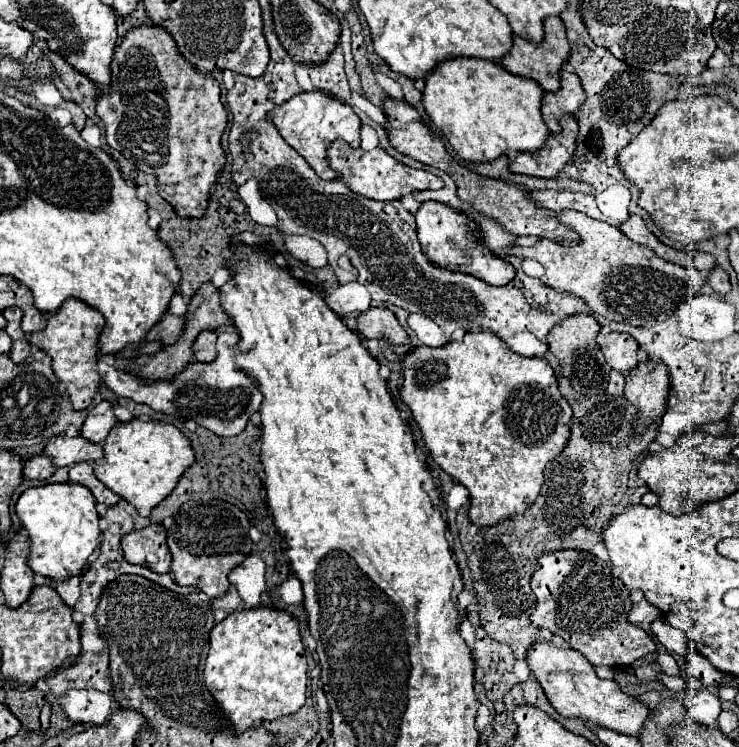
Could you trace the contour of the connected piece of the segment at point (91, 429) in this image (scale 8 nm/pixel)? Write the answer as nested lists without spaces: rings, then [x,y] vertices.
[[[102,400],[102,402],[94,404],[92,410],[88,412],[80,434],[86,440],[92,440],[92,442],[104,442],[106,436],[108,436],[108,432],[110,432],[110,428],[116,422],[118,420],[116,420],[116,416],[112,412],[112,404],[108,400]]]

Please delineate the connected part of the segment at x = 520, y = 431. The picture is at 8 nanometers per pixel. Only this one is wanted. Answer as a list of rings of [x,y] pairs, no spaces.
[[[468,332],[464,336],[462,342],[454,342],[450,340],[446,346],[442,348],[428,348],[428,346],[420,346],[414,348],[406,358],[404,358],[404,382],[402,382],[402,390],[400,390],[402,402],[412,410],[414,420],[422,432],[422,440],[426,444],[426,448],[430,450],[434,462],[446,472],[450,474],[454,480],[458,480],[460,484],[464,484],[470,492],[470,520],[484,528],[484,526],[492,526],[498,524],[500,520],[506,520],[508,516],[520,514],[524,512],[524,508],[530,508],[532,500],[536,500],[536,496],[540,494],[540,486],[544,484],[544,468],[546,464],[556,458],[568,444],[570,438],[570,418],[572,418],[572,408],[570,404],[564,400],[564,396],[558,390],[558,382],[554,376],[552,366],[548,364],[546,358],[526,358],[520,356],[516,352],[512,352],[498,336],[494,336],[492,332]]]

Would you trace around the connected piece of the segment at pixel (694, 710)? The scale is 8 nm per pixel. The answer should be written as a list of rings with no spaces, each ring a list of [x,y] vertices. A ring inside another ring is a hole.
[[[690,688],[685,693],[683,705],[687,712],[685,720],[696,720],[702,726],[714,726],[722,712],[720,698],[708,690]]]

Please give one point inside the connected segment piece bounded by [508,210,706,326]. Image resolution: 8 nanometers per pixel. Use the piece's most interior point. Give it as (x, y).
(625, 282)

